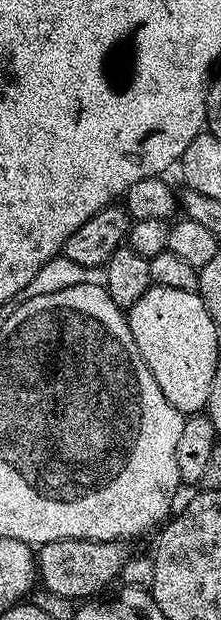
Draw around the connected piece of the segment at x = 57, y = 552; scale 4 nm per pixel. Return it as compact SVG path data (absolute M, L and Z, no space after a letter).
M56 540L40 545L35 552L40 587L74 602L88 601L120 577L121 567L131 559L129 547L120 540Z

